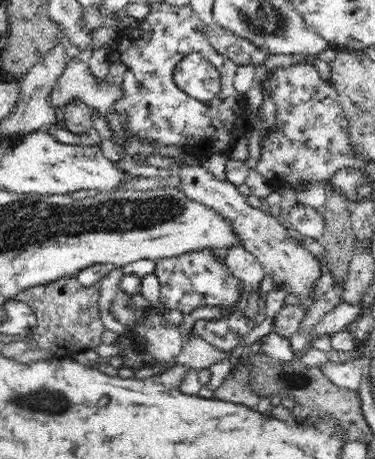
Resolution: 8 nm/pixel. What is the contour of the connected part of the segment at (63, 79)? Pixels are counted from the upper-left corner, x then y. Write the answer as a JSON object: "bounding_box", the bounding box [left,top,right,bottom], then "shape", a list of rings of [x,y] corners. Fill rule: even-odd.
{"bounding_box":[51,49,117,117],"shape":[[[82,49],[71,62],[66,66],[65,72],[59,77],[59,82],[55,85],[54,91],[51,95],[51,100],[54,106],[64,106],[66,101],[72,99],[83,99],[91,108],[98,110],[104,117],[108,105],[117,97],[116,86],[107,84],[105,81],[98,82],[93,76],[89,68],[90,53]]]}

